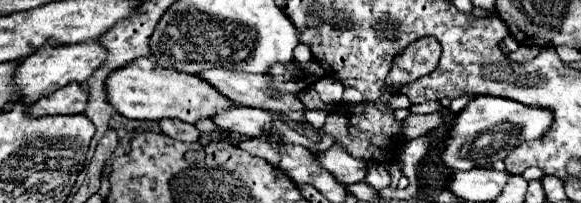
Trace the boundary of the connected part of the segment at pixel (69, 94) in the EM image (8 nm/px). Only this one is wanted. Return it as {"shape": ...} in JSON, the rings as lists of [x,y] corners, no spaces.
{"shape":[[[69,84],[69,88],[59,88],[53,96],[45,96],[37,100],[27,112],[33,118],[49,116],[49,114],[81,114],[87,108],[89,94],[81,84]]]}

